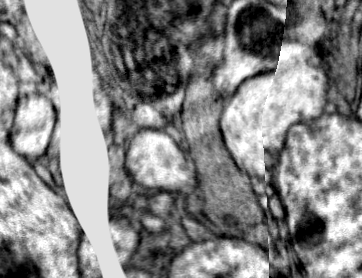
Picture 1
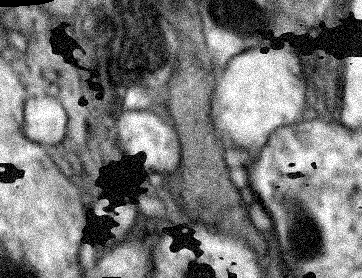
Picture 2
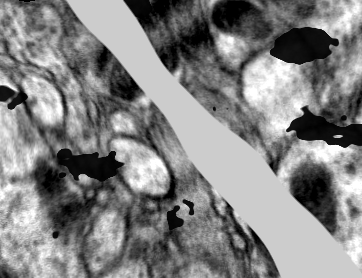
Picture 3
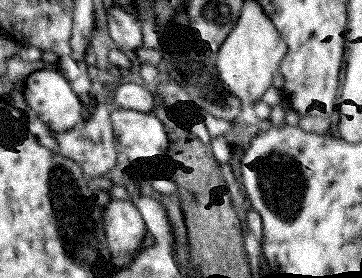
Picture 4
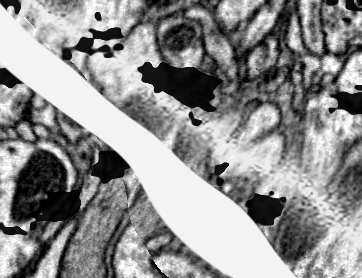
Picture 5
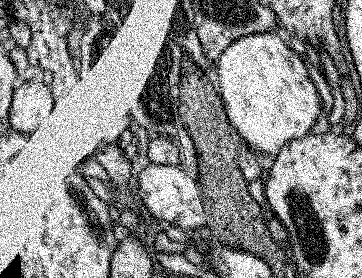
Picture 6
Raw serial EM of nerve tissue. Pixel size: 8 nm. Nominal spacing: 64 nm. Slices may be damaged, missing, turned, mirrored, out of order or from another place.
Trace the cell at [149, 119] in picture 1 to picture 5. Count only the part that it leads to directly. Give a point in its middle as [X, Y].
[265, 118]

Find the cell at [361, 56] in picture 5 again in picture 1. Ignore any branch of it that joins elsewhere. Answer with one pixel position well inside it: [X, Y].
[34, 125]

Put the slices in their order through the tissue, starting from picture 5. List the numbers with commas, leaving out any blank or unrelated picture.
5, 4, 3, 6, 2, 1

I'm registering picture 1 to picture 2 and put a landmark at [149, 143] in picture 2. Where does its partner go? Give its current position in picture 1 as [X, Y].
[160, 164]

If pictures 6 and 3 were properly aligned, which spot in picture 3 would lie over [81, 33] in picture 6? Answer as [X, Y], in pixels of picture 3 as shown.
[66, 36]

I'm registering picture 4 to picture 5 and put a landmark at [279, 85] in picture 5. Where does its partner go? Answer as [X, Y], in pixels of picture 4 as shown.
[114, 70]

